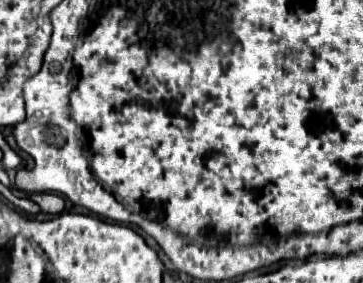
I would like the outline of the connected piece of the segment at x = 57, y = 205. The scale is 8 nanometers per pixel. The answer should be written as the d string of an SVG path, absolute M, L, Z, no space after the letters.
M41 192L41 194L27 194L27 198L33 200L35 204L39 204L41 210L47 212L47 214L61 214L63 208L65 208L63 198L57 196L57 194L45 194L45 192Z

